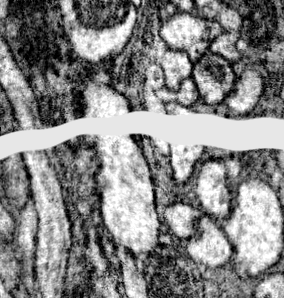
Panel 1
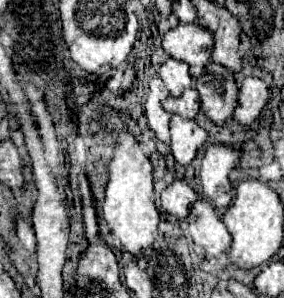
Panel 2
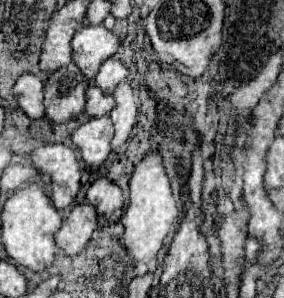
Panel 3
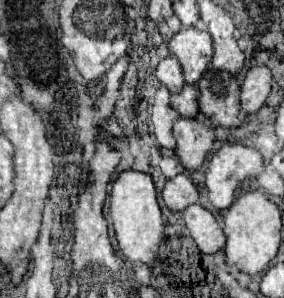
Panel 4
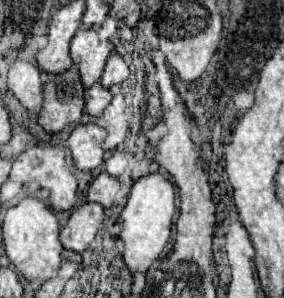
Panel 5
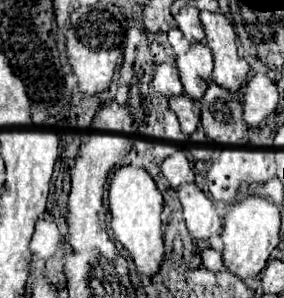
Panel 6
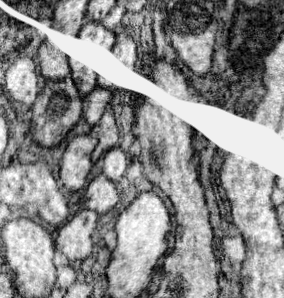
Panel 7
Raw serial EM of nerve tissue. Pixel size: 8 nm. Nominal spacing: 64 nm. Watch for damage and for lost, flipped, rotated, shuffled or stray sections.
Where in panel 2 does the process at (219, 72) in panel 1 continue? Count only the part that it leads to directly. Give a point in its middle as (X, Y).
(219, 94)

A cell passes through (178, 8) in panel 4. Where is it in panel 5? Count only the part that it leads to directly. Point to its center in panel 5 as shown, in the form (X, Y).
(96, 11)

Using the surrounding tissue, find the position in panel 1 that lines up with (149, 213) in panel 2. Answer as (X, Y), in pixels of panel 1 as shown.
(150, 227)

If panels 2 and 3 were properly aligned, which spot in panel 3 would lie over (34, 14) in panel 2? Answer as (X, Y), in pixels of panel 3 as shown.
(249, 14)

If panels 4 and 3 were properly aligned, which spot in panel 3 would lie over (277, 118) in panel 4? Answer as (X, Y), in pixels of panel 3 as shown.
(6, 118)

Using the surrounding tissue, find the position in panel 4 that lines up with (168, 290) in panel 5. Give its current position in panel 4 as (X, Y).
(115, 290)

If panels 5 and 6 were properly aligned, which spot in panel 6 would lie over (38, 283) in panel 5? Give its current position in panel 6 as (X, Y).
(245, 274)

